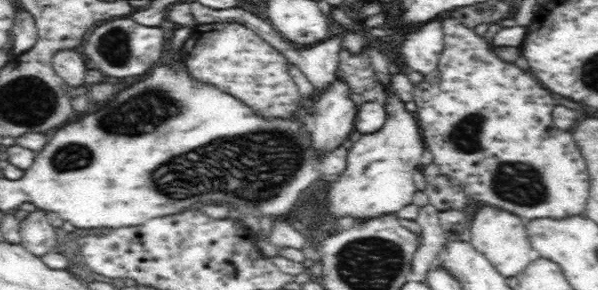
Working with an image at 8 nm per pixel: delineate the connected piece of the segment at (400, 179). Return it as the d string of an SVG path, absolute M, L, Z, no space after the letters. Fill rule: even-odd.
M376 48L370 50L370 59L378 83L386 88L385 102L386 120L380 131L374 134L364 134L347 150L347 165L341 173L340 181L330 183L326 197L326 215L328 217L356 217L360 221L378 219L388 216L402 207L410 205L416 195L414 171L416 163L424 153L424 142L421 140L420 126L416 124L414 113L408 110L405 102L398 98L392 90L392 75L389 71L389 61Z

